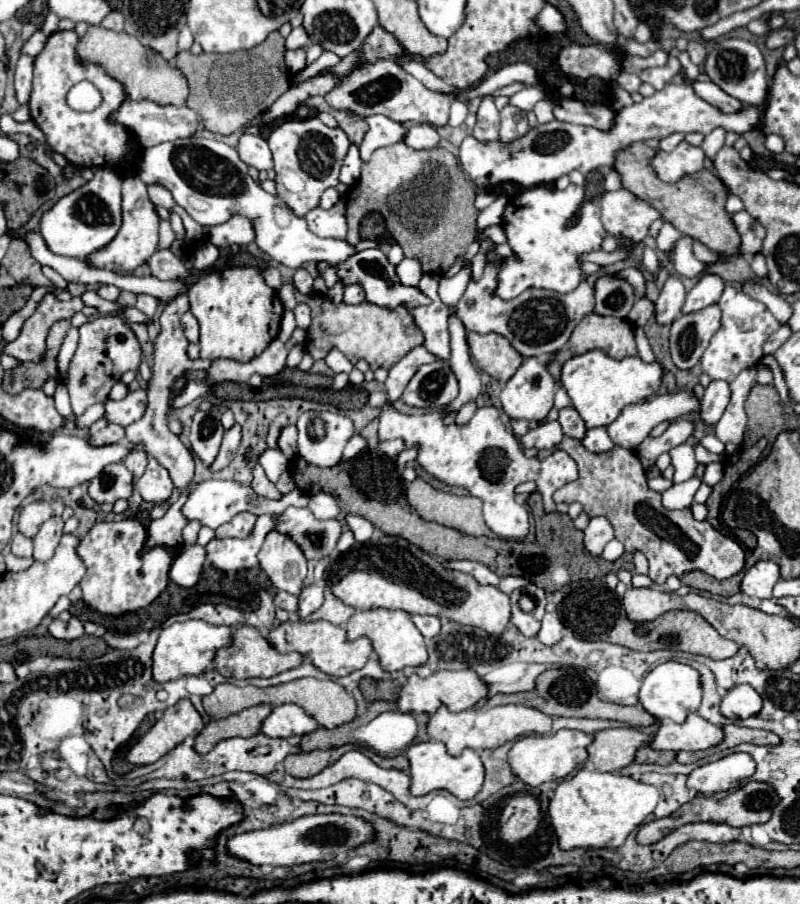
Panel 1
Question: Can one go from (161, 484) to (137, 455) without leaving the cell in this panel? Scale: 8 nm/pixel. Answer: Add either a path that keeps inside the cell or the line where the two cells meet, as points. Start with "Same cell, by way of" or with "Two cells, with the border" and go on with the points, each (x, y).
Two cells, with the border (134, 486), (138, 483), (138, 480), (144, 475), (144, 472), (146, 471), (146, 466), (148, 465), (149, 457)

